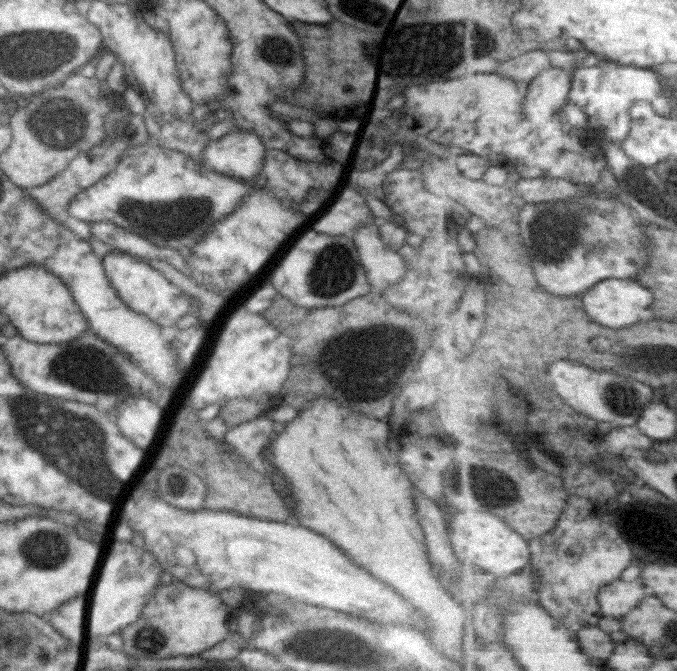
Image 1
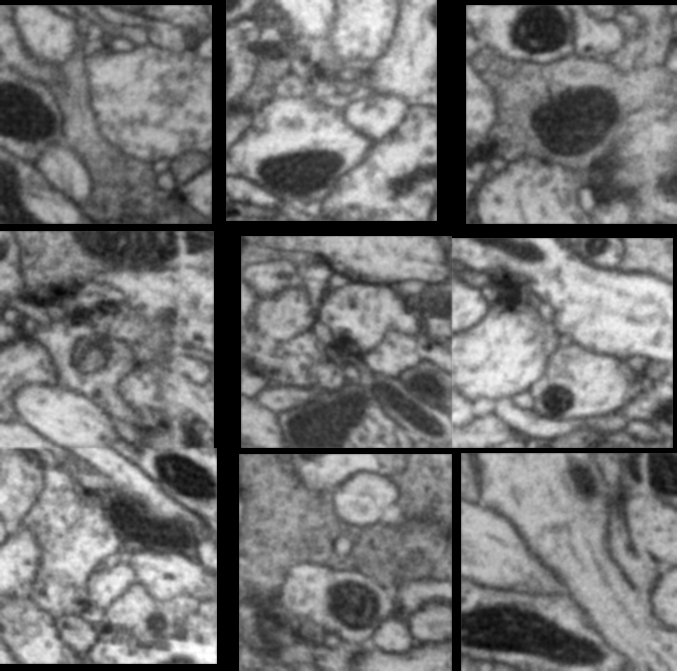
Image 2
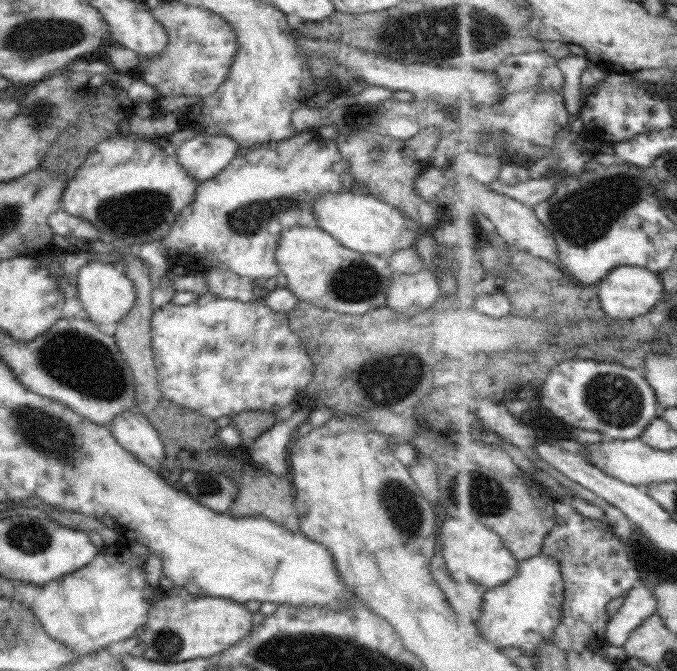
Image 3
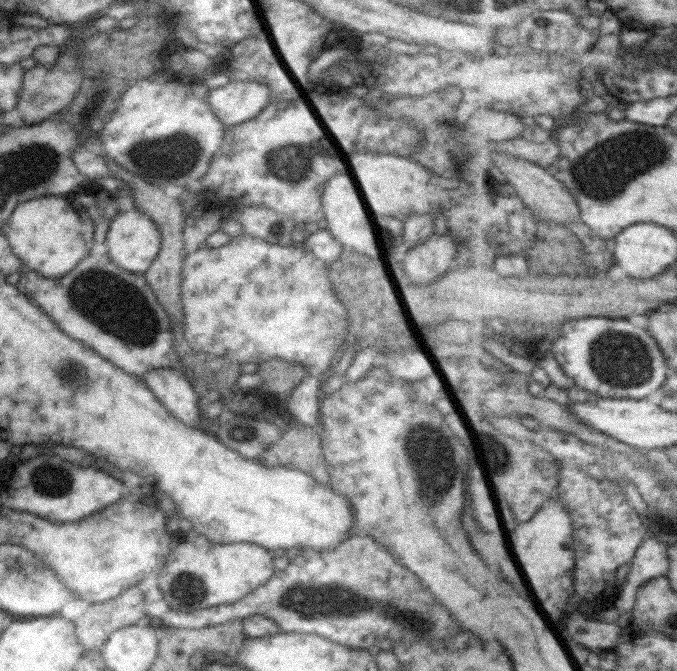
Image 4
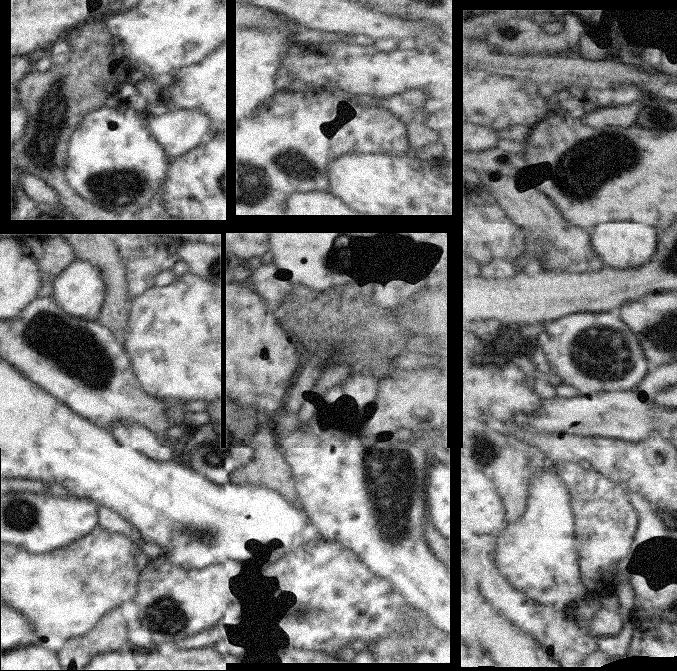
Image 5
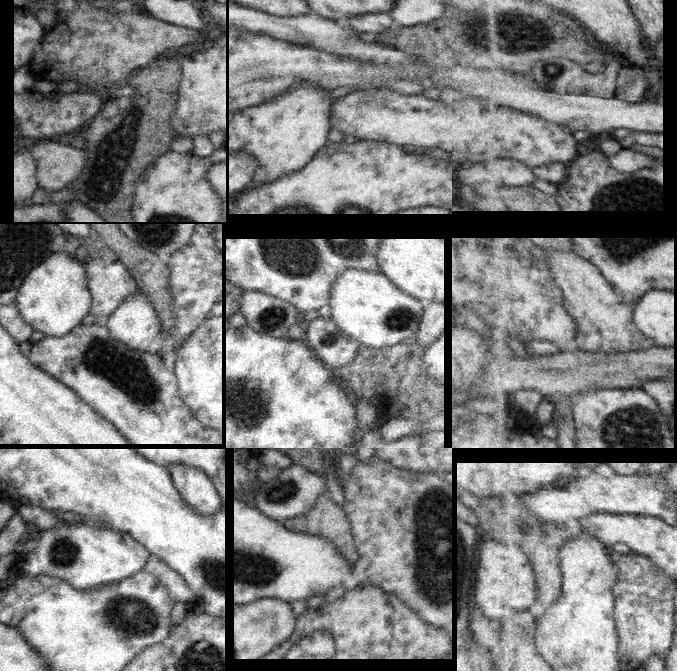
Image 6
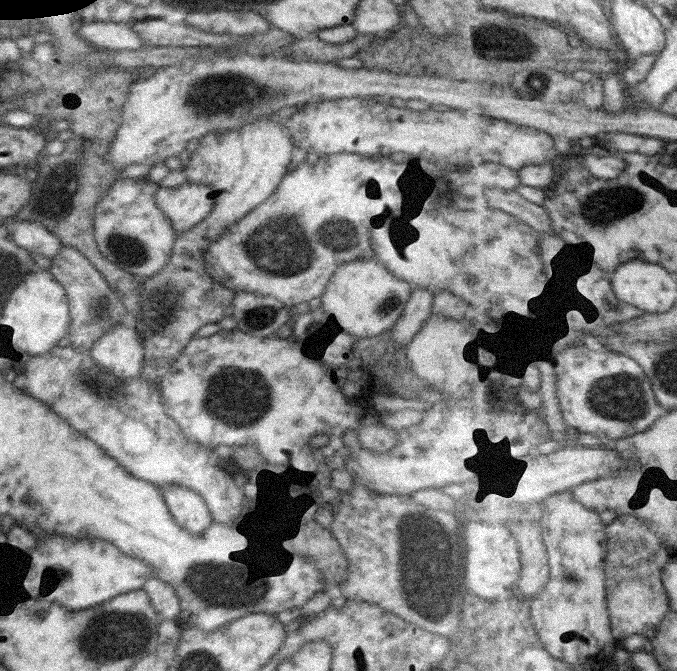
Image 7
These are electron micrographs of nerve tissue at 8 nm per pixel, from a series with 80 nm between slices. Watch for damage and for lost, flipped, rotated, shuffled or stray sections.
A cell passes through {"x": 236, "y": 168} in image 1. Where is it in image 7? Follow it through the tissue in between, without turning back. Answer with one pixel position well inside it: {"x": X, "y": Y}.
{"x": 184, "y": 207}

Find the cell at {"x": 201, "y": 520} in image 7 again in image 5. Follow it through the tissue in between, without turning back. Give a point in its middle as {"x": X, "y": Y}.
{"x": 142, "y": 446}

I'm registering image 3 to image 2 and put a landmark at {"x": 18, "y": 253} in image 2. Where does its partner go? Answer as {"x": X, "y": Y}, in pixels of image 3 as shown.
{"x": 302, "y": 54}

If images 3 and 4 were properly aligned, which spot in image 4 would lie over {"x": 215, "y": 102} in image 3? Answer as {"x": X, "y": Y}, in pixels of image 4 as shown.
{"x": 257, "y": 44}

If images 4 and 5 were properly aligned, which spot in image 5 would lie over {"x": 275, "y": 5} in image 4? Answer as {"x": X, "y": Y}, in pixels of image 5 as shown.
{"x": 243, "y": 10}

